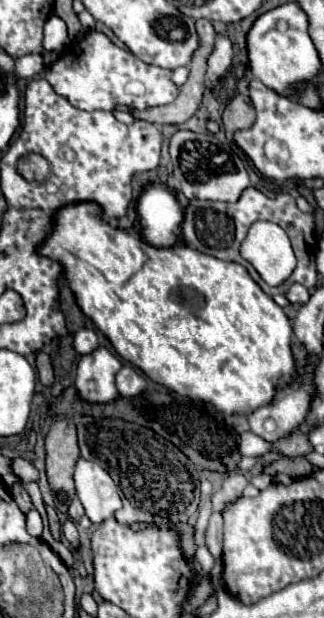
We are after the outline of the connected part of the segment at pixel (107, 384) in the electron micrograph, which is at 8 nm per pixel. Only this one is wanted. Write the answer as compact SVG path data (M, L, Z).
M106 347L82 355L76 367L76 389L82 399L92 403L114 401L118 391L114 377L120 371L122 363Z

